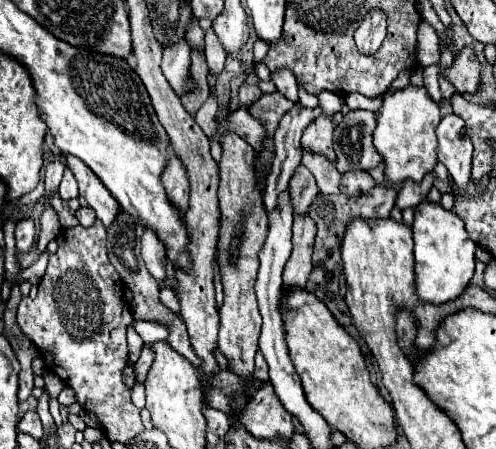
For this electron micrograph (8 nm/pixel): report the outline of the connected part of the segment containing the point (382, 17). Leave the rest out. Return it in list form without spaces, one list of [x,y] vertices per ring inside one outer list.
[[[370,10],[358,30],[354,32],[354,42],[360,54],[376,54],[386,38],[386,14],[380,10]]]

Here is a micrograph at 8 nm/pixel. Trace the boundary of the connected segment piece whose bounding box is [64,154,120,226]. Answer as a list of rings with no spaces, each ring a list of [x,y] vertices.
[[[66,154],[66,166],[72,170],[78,188],[80,188],[80,198],[86,200],[86,204],[96,212],[96,218],[104,222],[104,226],[110,226],[110,220],[114,220],[114,212],[118,212],[118,202],[110,196],[106,186],[82,164],[78,158]]]

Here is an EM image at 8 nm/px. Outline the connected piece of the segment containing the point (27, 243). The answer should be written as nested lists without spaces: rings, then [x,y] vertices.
[[[24,218],[24,220],[20,220],[18,224],[16,224],[16,250],[20,252],[20,254],[24,254],[24,252],[28,252],[30,248],[32,248],[32,244],[34,244],[34,236],[36,236],[36,226],[34,226],[34,222],[30,220],[30,218]]]

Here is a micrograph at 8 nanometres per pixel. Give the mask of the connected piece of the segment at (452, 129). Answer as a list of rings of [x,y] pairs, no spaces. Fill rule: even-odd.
[[[446,114],[436,128],[438,134],[438,160],[448,168],[458,190],[466,188],[472,168],[472,142],[466,134],[462,118]]]

